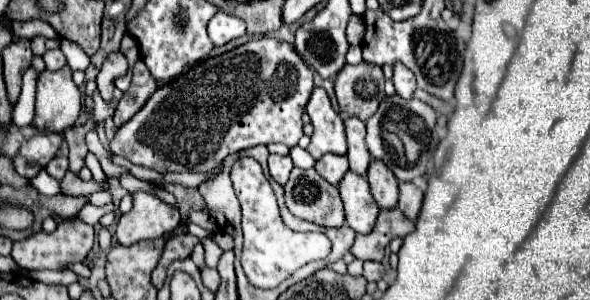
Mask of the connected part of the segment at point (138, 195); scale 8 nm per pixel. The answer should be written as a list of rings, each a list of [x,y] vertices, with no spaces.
[[[138,191],[132,197],[132,210],[118,220],[116,238],[120,244],[131,246],[141,240],[159,237],[181,222],[179,211],[154,194]]]

